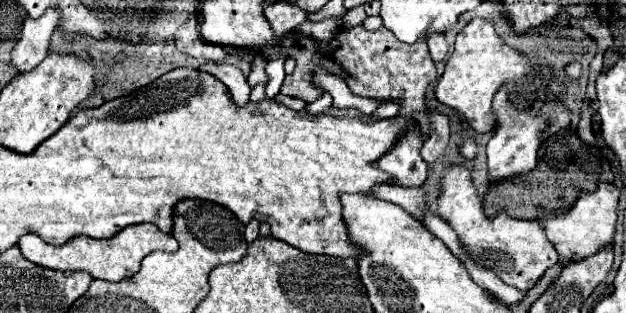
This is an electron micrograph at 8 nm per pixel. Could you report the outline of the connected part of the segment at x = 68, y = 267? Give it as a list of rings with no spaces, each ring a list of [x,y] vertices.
[[[144,223],[144,225],[130,225],[112,239],[96,241],[90,237],[76,237],[76,239],[70,239],[68,243],[64,243],[60,247],[48,245],[36,235],[24,235],[24,237],[20,237],[18,247],[28,261],[32,261],[40,267],[58,269],[58,271],[88,271],[94,279],[118,283],[118,281],[128,279],[134,273],[138,273],[140,263],[148,253],[152,253],[152,251],[176,251],[178,243],[170,233],[162,233],[152,223]]]

